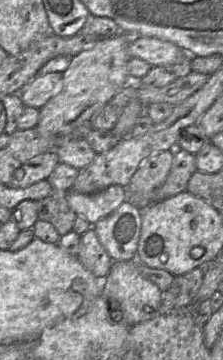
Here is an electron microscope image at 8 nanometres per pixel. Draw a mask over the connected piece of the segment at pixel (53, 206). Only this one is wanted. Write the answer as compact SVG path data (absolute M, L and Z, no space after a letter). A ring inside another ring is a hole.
M53 192L48 197L37 201L38 220L52 224L60 236L73 230L76 213L66 200L67 192Z

